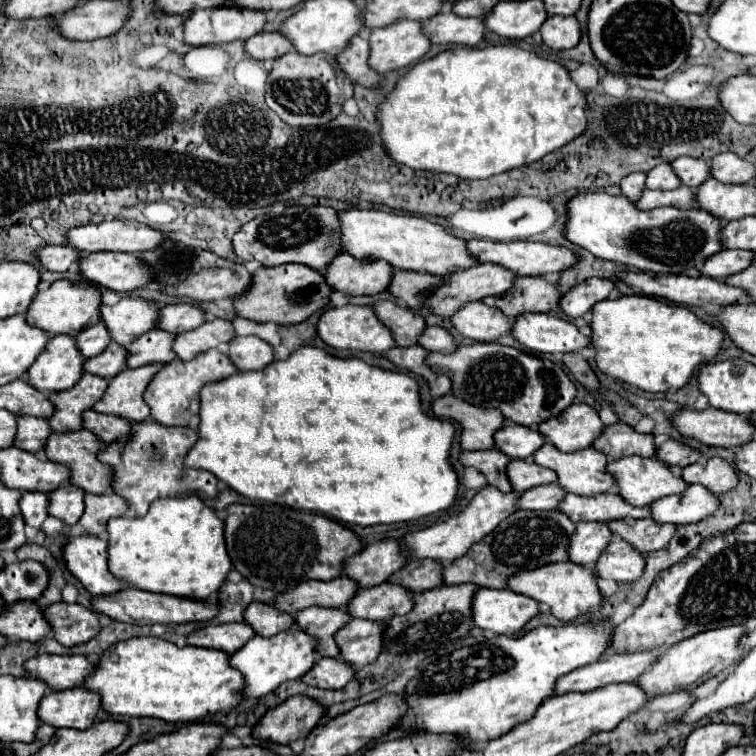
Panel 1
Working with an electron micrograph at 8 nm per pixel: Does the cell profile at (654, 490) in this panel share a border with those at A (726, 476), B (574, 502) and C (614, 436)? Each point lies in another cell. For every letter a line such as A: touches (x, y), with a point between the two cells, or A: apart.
A: touches (682, 477)
B: touches (628, 502)
C: touches (631, 455)

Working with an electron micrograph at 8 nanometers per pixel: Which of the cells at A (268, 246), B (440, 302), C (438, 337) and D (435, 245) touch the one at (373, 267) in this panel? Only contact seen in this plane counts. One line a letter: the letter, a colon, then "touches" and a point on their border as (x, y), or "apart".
A: touches (330, 261)
B: apart
C: apart
D: touches (369, 259)

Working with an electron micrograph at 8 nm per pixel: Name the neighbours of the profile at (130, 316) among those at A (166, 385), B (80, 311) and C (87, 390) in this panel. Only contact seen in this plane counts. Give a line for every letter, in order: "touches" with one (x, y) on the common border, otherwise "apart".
A: apart
B: touches (99, 311)
C: apart

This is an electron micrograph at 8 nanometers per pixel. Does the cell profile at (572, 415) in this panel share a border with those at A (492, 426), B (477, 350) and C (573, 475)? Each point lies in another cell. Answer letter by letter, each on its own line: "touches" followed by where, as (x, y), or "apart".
A: apart
B: touches (554, 416)
C: touches (563, 451)

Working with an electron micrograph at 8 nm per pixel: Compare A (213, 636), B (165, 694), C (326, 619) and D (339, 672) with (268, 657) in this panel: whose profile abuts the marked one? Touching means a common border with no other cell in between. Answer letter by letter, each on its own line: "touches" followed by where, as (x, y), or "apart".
A: touches (243, 645)
B: touches (240, 675)
C: touches (311, 636)
D: touches (310, 668)

